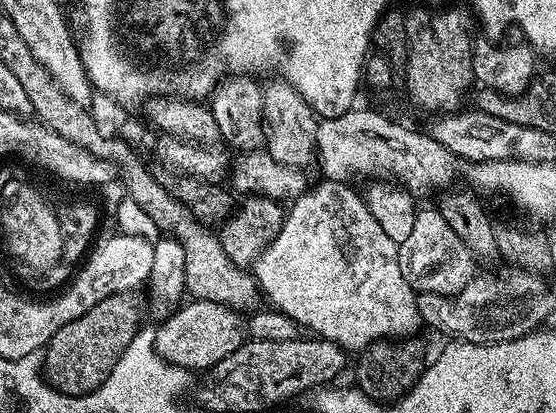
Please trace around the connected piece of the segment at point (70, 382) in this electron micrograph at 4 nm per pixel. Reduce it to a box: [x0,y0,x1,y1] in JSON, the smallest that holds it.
[42,292,144,396]

